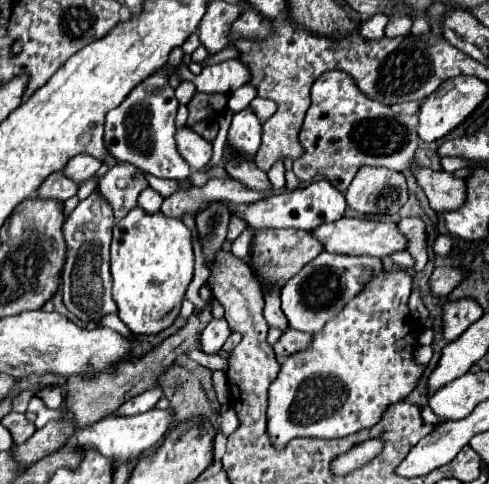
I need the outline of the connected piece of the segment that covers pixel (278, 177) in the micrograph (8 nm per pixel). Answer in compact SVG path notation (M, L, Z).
M276 162L276 164L270 168L268 178L270 178L270 182L272 182L272 186L274 186L276 190L284 188L284 186L286 186L286 180L284 180L284 164L282 164L282 162Z

